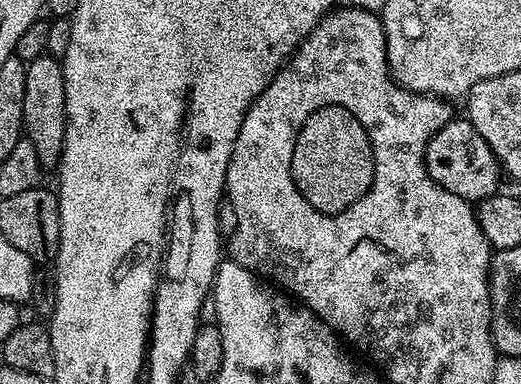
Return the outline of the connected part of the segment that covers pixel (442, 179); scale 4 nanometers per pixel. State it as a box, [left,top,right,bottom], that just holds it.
[426,118,504,202]

